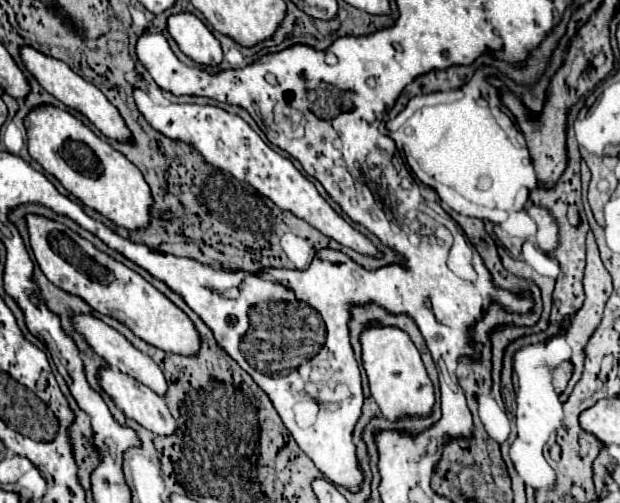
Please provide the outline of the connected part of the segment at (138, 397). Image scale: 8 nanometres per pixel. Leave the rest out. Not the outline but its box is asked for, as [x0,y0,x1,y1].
[99,368,177,436]

